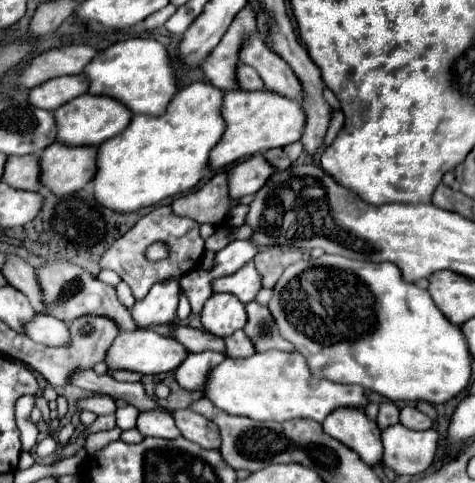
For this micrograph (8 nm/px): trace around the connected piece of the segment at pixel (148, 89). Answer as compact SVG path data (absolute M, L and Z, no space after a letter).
M140 37L114 43L106 51L102 51L92 63L88 63L84 73L90 79L88 93L120 99L130 111L146 115L162 115L180 85L166 47L154 39Z

